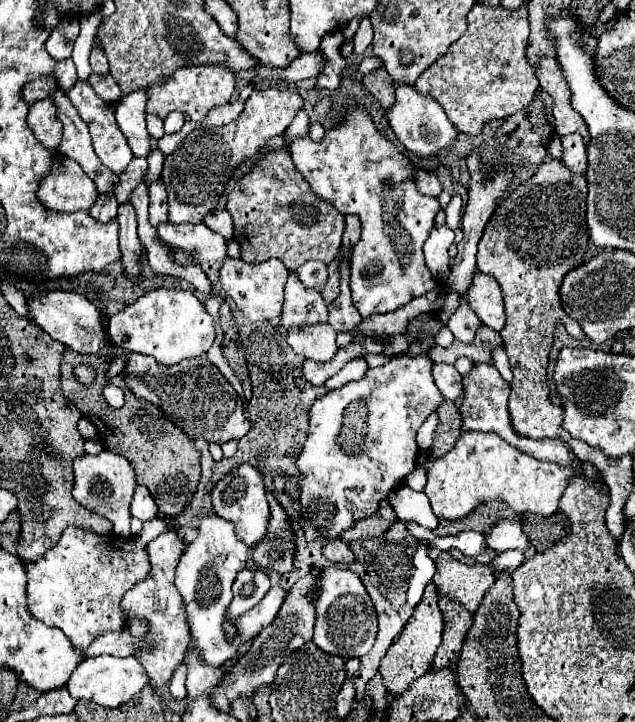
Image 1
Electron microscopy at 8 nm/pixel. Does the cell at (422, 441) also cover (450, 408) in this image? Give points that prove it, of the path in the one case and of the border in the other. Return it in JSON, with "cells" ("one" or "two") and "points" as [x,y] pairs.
{"cells":"two","points":[[429,452],[430,448],[432,447],[432,442],[434,441],[434,432],[436,432],[436,426],[438,426],[439,422],[438,412],[436,411]]}

